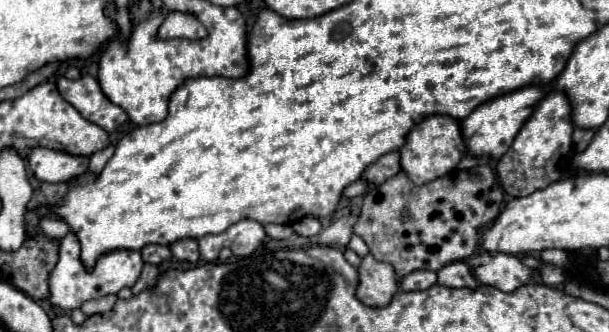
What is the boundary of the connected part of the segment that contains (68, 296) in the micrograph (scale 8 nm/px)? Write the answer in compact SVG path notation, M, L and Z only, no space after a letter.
M69 232L63 240L61 240L61 250L59 250L59 262L53 268L53 272L49 274L49 302L53 306L59 306L63 310L75 310L79 308L83 302L93 300L93 298L101 298L107 294L117 294L121 288L125 286L133 286L141 274L141 254L137 250L111 250L105 252L97 258L95 266L91 272L85 270L85 264L81 262L81 246L79 240L73 232Z

